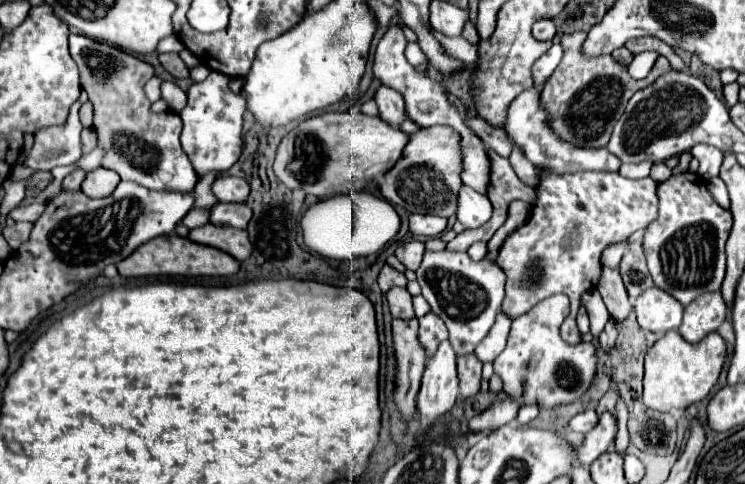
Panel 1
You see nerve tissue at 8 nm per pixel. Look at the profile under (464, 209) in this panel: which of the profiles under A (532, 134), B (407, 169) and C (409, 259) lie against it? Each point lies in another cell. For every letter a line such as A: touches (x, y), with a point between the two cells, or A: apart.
A: apart
B: touches (456, 198)
C: apart

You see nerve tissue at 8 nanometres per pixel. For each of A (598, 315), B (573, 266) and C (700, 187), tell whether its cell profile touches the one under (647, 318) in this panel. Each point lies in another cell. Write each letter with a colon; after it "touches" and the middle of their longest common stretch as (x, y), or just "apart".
A: apart
B: apart
C: touches (669, 294)

